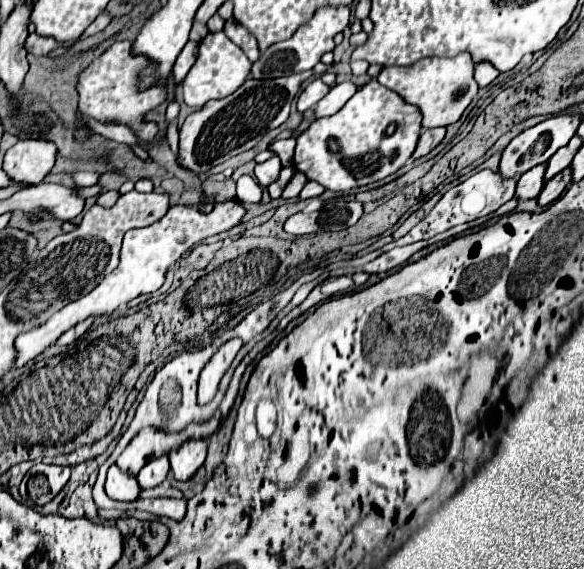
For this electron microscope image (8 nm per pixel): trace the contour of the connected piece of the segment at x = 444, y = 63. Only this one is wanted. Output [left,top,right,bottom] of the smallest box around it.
[380,53,478,129]

